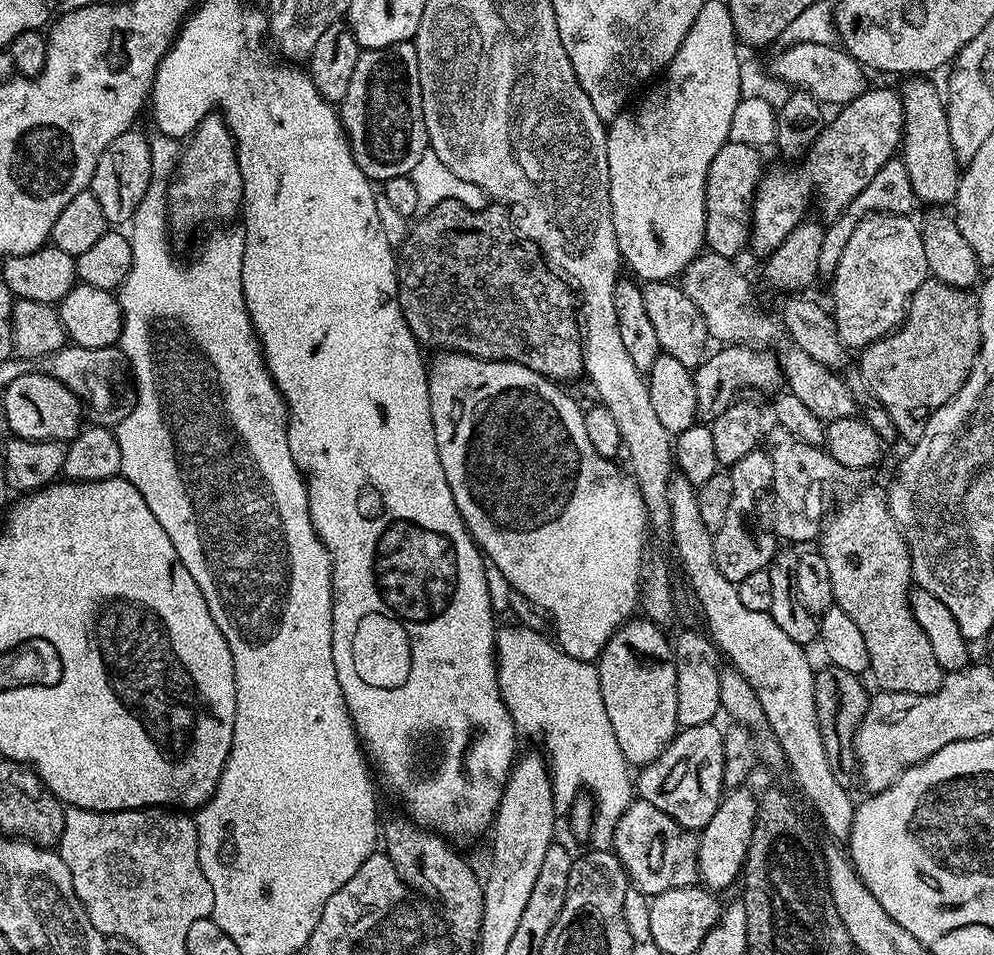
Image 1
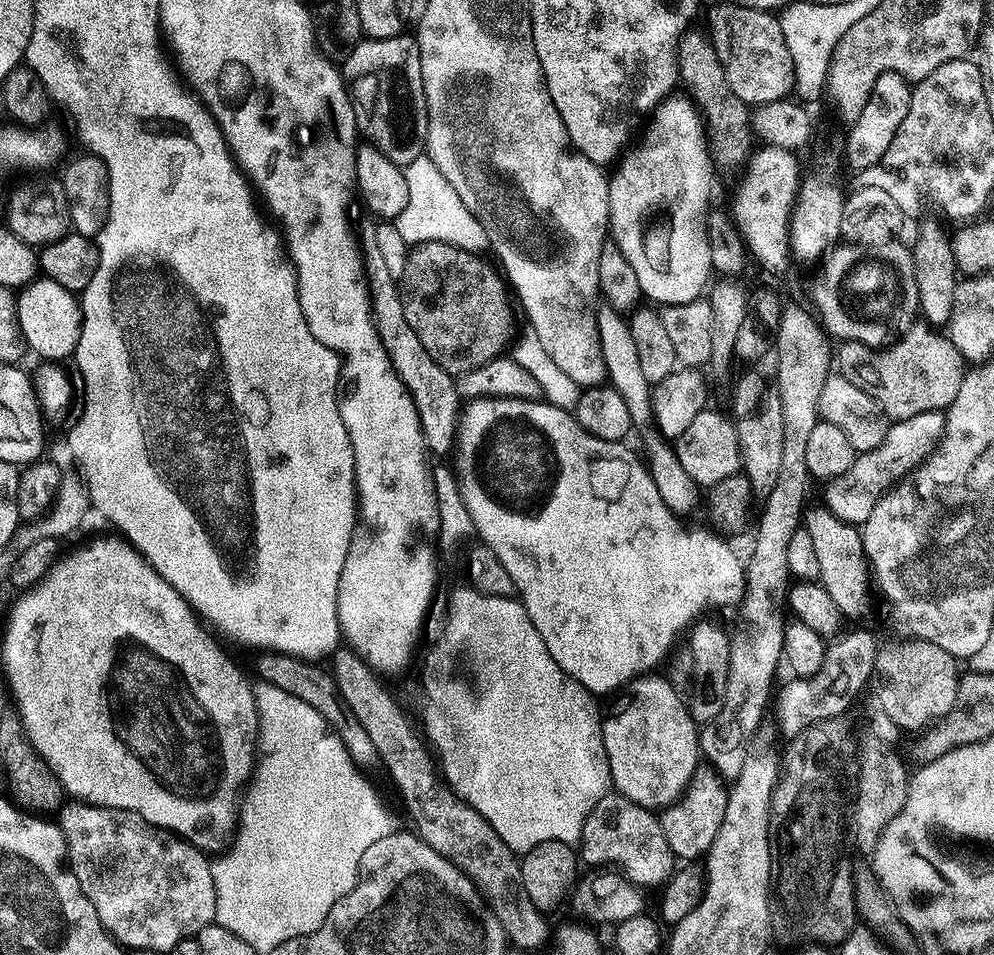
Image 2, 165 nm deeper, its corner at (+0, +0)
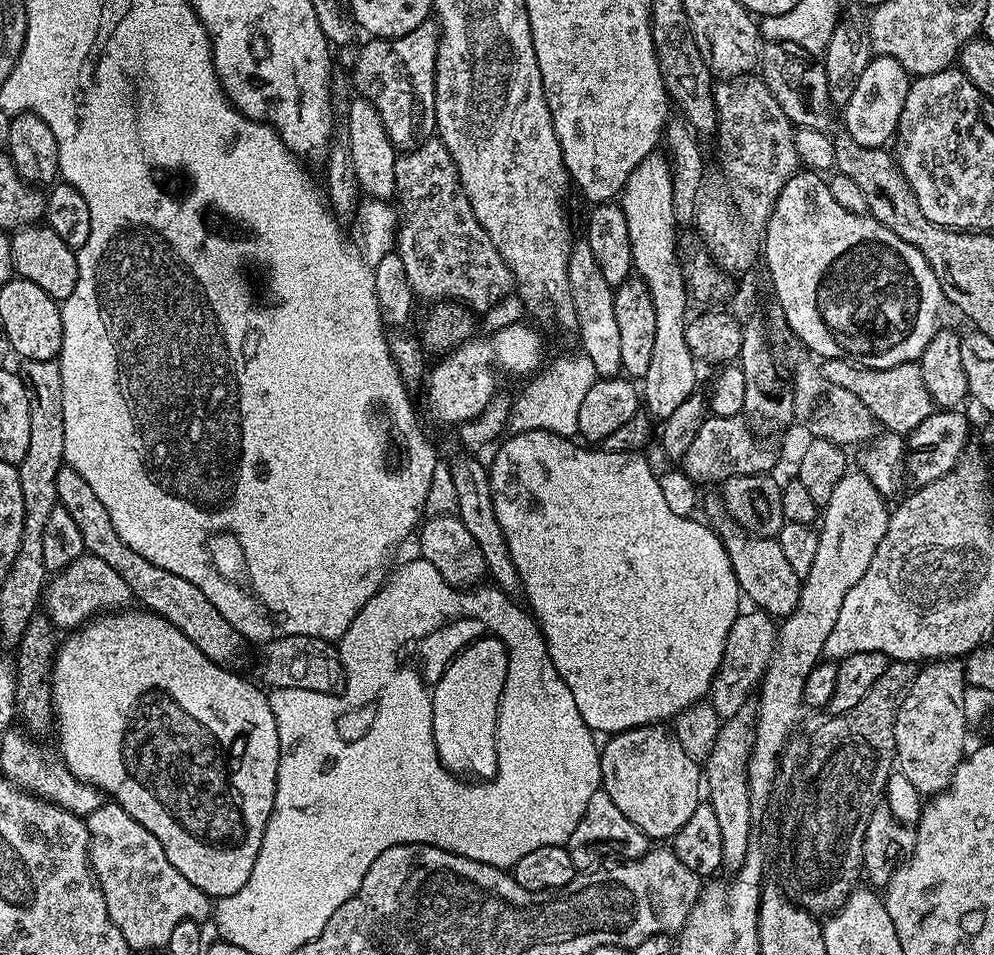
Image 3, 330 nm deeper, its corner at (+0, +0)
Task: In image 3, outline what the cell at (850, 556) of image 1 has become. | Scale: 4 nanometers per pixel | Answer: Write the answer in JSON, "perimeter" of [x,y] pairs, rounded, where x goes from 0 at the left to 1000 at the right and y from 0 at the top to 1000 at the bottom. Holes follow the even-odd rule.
{"perimeter":[[[942,689],[923,703],[904,734],[897,761],[901,778],[900,799],[903,808],[910,812],[927,831],[950,828],[972,791],[970,770],[976,755],[969,748],[971,719],[969,694],[962,689]]]}

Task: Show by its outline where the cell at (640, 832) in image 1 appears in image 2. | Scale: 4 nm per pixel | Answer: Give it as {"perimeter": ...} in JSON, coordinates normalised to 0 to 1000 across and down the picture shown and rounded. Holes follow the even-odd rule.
{"perimeter":[[[623,831],[608,834],[594,848],[586,865],[581,896],[587,904],[589,901],[592,905],[617,905],[625,909],[620,911],[645,931],[667,927],[678,912],[678,897],[661,851]]]}

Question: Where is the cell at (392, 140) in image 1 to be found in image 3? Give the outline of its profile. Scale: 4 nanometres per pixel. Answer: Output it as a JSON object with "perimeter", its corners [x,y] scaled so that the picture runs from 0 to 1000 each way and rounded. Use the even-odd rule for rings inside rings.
{"perimeter":[[[432,19],[426,25],[412,31],[412,36],[397,38],[395,42],[374,40],[358,59],[352,88],[359,92],[361,99],[380,115],[384,132],[392,149],[400,157],[409,157],[432,146],[439,138],[439,53],[443,43],[443,30],[438,20]]]}

